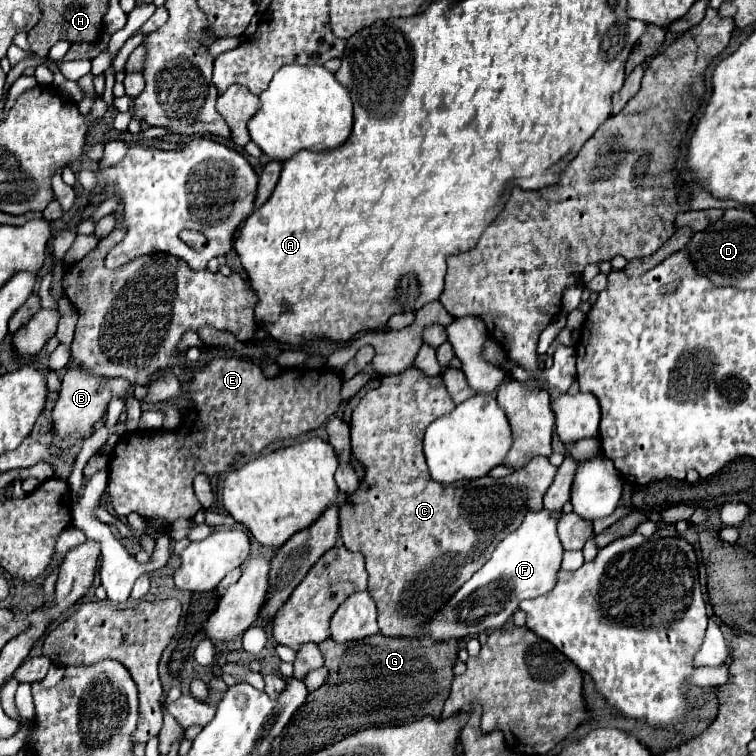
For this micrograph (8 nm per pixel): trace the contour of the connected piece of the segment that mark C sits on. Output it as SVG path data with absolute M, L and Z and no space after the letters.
M415 366L385 376L381 386L369 390L353 412L351 450L353 458L363 464L365 476L359 488L337 506L339 530L349 552L361 552L369 572L369 594L377 604L379 630L385 636L415 636L423 624L439 612L493 554L495 546L509 536L521 522L523 514L543 508L543 494L551 486L557 468L545 456L535 456L527 466L505 478L477 478L467 486L445 486L429 478L423 456L423 434L427 426L455 408L443 378L425 376Z

